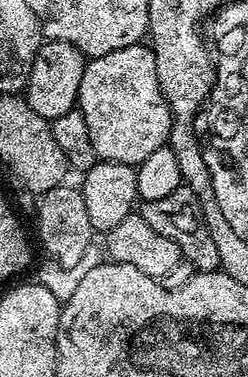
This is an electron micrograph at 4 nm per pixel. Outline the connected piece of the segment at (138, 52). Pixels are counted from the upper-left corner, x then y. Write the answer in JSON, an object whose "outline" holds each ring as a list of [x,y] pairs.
{"outline":[[[147,43],[91,57],[84,65],[78,107],[90,126],[100,160],[139,166],[154,150],[168,144],[172,132],[170,100],[160,88],[156,59]]]}

